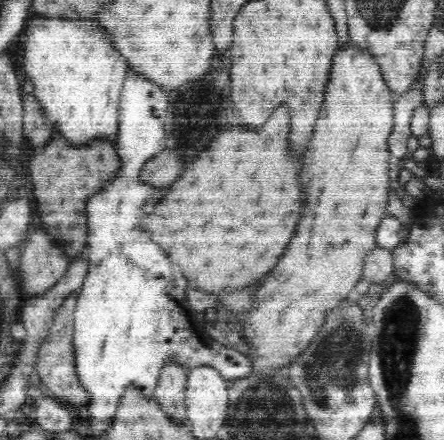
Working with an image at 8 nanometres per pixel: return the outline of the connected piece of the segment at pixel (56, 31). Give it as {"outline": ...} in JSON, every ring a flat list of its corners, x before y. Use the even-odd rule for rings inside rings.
{"outline":[[31,16,23,30,23,62,27,79,34,85,31,95,36,98,53,127,55,135,63,136,71,147,87,147,93,141,107,140,114,143,119,125,119,97,127,76,127,61,115,49,108,34,91,25,90,20,60,20]]}

